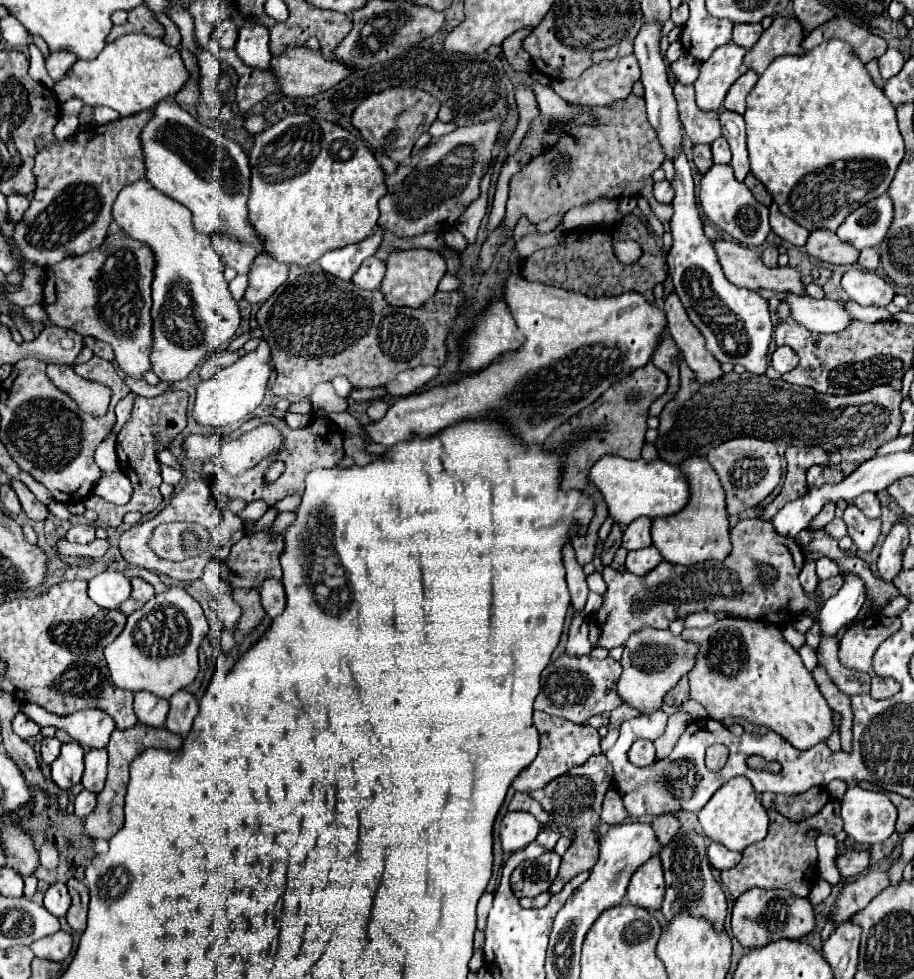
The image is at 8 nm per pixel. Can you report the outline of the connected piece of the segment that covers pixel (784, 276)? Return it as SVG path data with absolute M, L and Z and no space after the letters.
M716 241L716 253L718 253L718 259L720 259L720 265L728 277L730 283L734 283L736 287L746 287L750 291L760 291L760 289L768 289L768 291L774 291L774 293L792 293L792 295L806 295L806 289L804 289L804 283L802 283L802 277L796 269L792 267L776 267L776 269L770 269L762 263L762 257L754 251L754 249L748 249L748 247L742 247L738 243L732 243L732 241Z

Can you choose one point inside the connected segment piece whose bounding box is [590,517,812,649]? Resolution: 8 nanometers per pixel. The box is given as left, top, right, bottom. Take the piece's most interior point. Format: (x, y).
(735, 585)

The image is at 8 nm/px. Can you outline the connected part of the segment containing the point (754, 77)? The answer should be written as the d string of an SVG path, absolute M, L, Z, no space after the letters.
M746 71L728 91L726 99L724 99L724 111L734 111L734 113L744 113L746 109L746 95L750 93L750 89L756 85L758 81L758 73L756 71Z

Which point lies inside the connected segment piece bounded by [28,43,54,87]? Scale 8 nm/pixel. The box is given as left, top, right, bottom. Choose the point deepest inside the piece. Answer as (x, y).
(38, 72)

